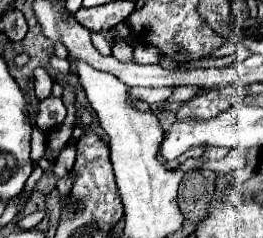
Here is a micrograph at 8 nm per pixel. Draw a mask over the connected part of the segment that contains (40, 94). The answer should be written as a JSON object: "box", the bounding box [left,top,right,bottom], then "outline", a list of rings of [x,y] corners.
{"box":[35,66,53,100],"outline":[[[43,66],[35,68],[35,96],[37,96],[39,100],[49,98],[51,86],[53,86],[53,78],[49,76],[49,72],[47,72]]]}

